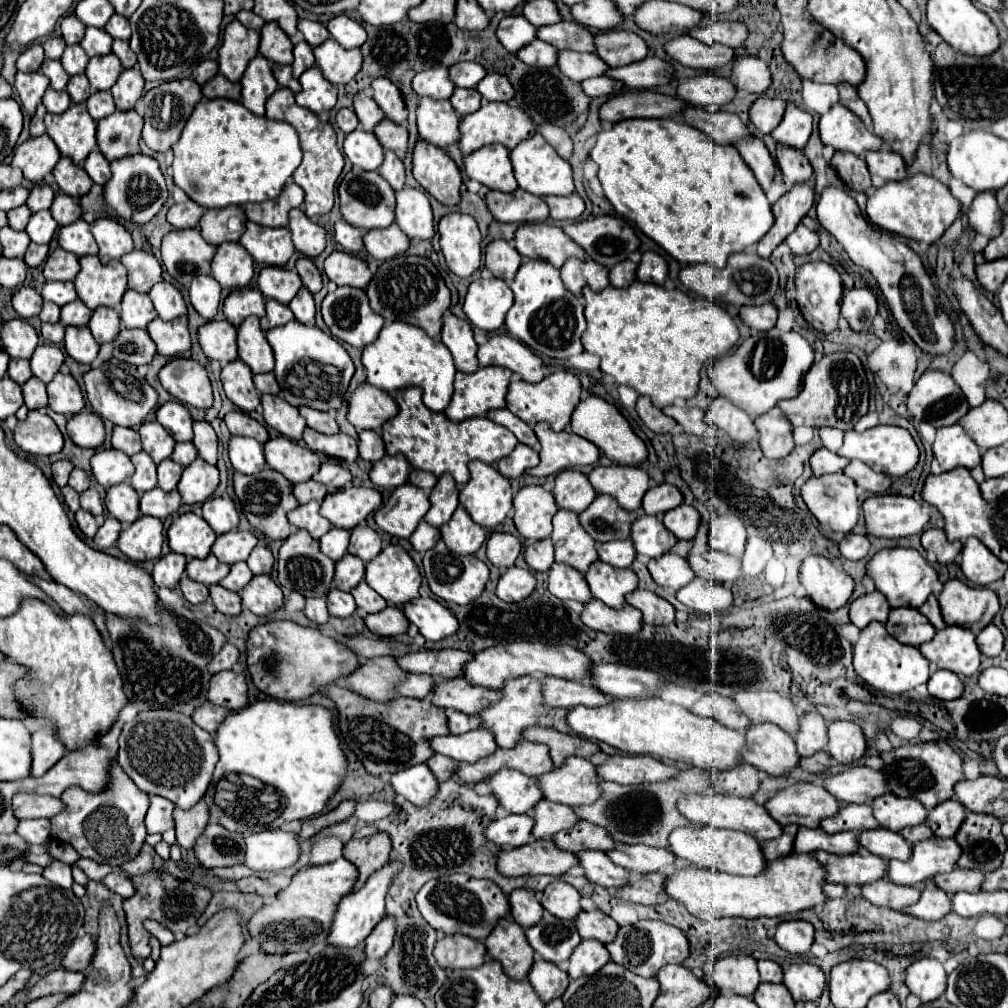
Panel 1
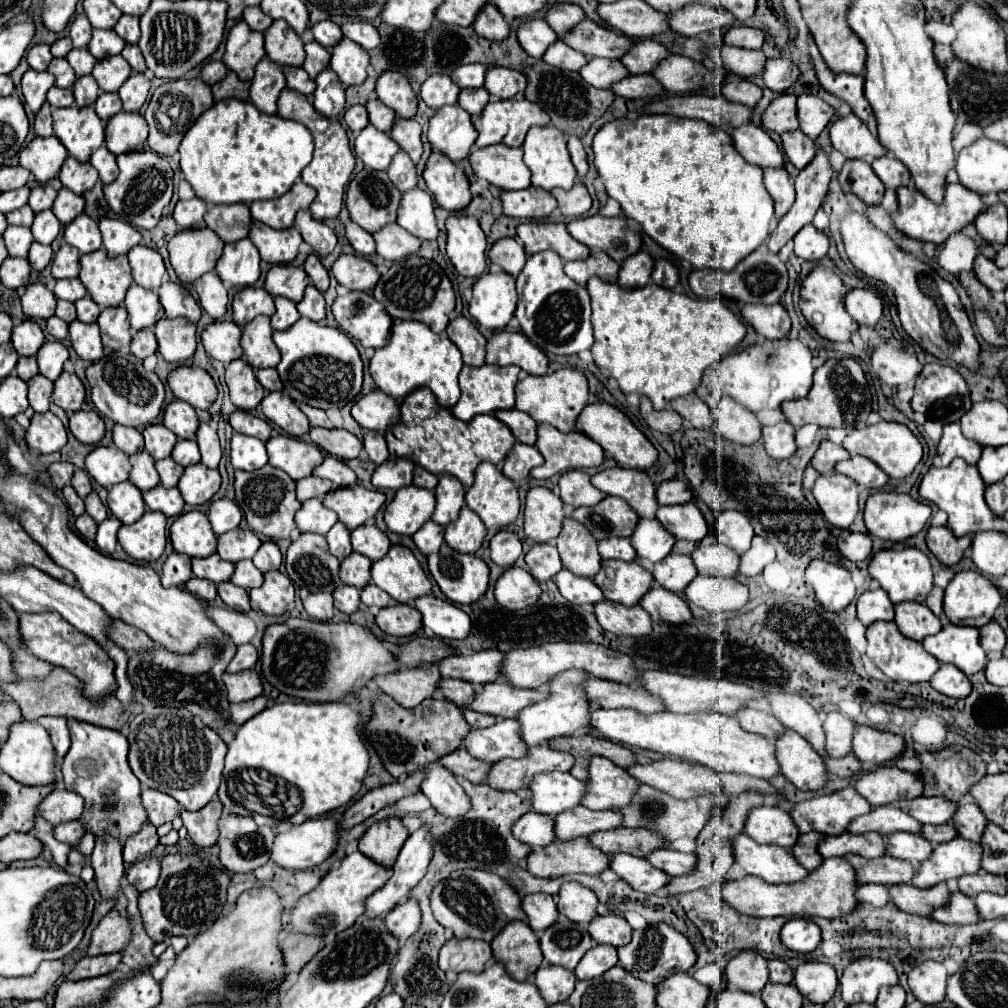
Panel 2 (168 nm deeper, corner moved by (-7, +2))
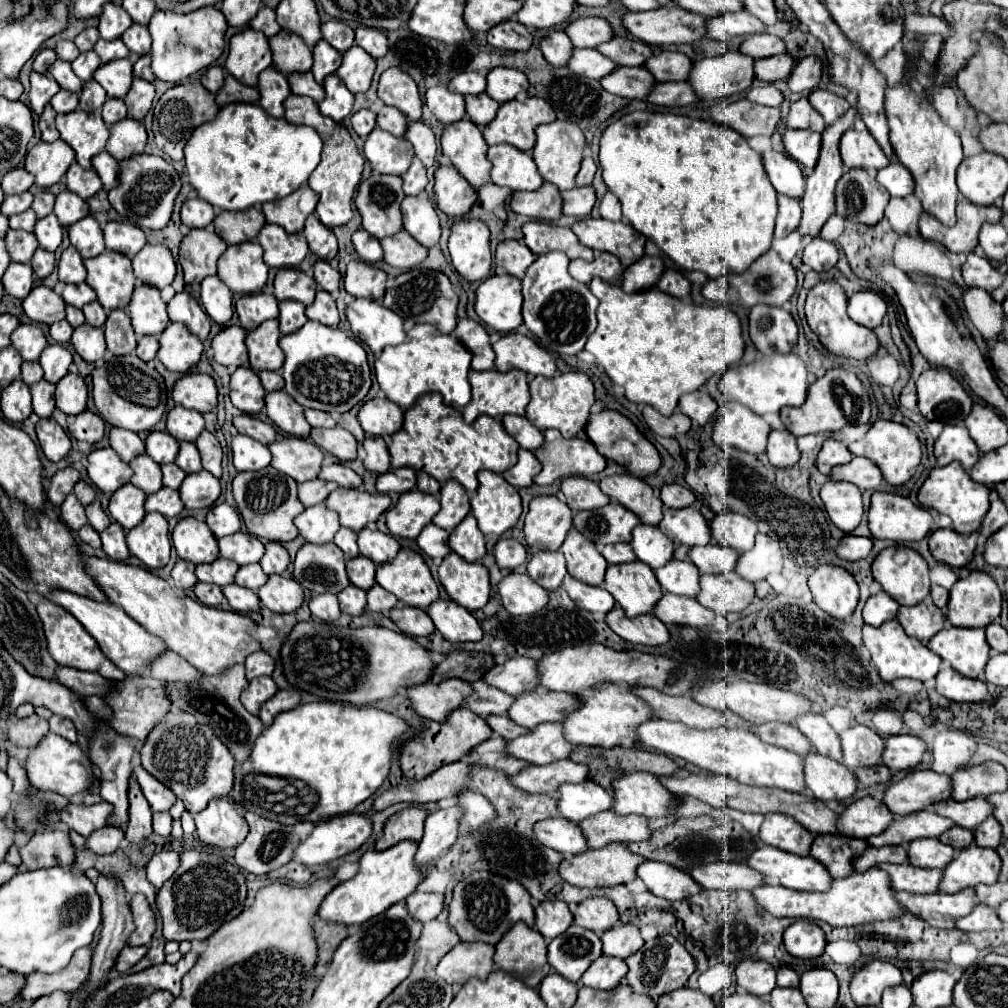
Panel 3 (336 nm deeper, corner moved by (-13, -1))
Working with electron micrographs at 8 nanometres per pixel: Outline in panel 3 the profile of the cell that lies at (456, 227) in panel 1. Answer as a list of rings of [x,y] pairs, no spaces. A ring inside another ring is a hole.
[[[460,219],[450,231],[448,249],[456,271],[466,281],[482,281],[488,277],[492,267],[488,227],[478,219]]]

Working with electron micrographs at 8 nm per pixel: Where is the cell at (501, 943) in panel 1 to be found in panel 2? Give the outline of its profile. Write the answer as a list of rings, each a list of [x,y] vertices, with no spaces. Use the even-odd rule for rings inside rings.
[[[514,920],[502,928],[502,932],[492,940],[492,952],[494,958],[506,966],[506,972],[520,982],[530,980],[542,964],[538,938],[522,920]]]

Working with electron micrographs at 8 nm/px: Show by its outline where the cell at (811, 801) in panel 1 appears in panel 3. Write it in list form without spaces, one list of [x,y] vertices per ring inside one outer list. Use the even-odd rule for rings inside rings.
[[[864,797],[854,801],[840,813],[838,829],[846,837],[868,839],[868,835],[880,835],[892,823],[892,815],[884,801],[874,797]]]

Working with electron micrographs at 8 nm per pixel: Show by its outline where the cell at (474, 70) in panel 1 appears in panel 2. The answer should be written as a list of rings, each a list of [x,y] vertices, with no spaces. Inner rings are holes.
[[[464,64],[458,66],[450,78],[460,86],[460,88],[482,88],[484,86],[484,76],[486,76],[486,66],[484,64]]]

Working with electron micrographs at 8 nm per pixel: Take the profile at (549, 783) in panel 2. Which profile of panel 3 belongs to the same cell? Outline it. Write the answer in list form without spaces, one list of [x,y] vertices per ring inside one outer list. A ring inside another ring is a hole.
[[[590,779],[578,785],[572,785],[572,783],[560,785],[558,813],[570,821],[580,823],[582,819],[608,811],[612,803],[614,803],[614,797],[598,783],[592,783]]]

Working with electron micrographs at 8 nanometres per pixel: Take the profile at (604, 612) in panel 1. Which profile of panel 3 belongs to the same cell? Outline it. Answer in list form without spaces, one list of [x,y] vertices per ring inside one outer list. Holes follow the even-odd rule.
[[[614,607],[606,615],[606,623],[624,641],[630,641],[636,645],[656,647],[656,645],[668,643],[670,639],[666,625],[654,615],[640,615],[638,619],[628,619],[620,607]]]

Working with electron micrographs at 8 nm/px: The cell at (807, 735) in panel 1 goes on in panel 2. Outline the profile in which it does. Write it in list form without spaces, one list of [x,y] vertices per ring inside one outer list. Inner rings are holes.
[[[832,712],[824,718],[824,732],[826,732],[826,752],[832,758],[842,758],[850,754],[852,748],[852,726],[854,722],[846,716]]]

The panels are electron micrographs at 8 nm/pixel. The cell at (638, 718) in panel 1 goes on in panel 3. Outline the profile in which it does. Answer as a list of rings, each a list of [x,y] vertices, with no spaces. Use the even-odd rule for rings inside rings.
[[[650,719],[638,727],[638,735],[642,747],[652,747],[668,757],[680,757],[700,769],[732,777],[738,783],[750,787],[776,787],[792,793],[802,793],[806,787],[804,759],[792,751],[760,741],[760,737],[750,731],[726,729],[726,727],[700,731],[700,729],[690,729],[684,723]]]

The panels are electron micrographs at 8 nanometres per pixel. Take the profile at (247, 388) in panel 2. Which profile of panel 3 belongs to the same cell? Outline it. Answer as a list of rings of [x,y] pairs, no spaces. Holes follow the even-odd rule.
[[[238,367],[230,377],[230,401],[242,413],[256,415],[264,407],[264,387],[250,367]]]

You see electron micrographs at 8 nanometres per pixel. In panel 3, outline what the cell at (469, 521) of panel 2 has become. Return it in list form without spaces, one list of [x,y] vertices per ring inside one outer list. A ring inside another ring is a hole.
[[[472,513],[466,515],[466,519],[462,519],[462,523],[450,533],[448,543],[450,549],[458,553],[464,561],[480,561],[486,553],[484,535],[478,529],[478,523]]]

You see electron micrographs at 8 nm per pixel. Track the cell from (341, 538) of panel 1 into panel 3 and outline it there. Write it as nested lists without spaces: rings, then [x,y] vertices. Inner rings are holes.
[[[340,527],[338,533],[336,533],[336,537],[334,537],[334,543],[344,551],[344,557],[346,557],[346,559],[352,559],[352,557],[358,555],[356,537],[358,537],[356,533],[352,533],[352,531],[344,529],[344,527]]]

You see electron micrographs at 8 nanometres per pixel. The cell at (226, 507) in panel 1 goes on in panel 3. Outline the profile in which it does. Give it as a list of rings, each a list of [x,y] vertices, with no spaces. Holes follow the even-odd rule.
[[[222,503],[222,505],[214,505],[208,515],[206,515],[206,523],[210,527],[210,531],[220,539],[220,537],[226,537],[230,533],[236,533],[240,531],[240,515],[234,507],[230,507],[228,503]]]

